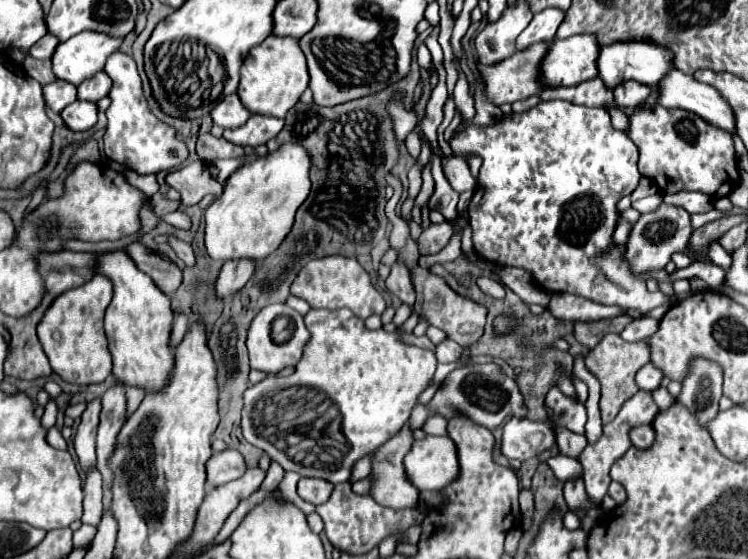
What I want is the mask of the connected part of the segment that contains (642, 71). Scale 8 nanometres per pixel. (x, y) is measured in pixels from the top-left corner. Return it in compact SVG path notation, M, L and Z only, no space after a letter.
M631 41L631 43L613 43L607 47L601 47L599 59L597 59L597 69L599 69L601 81L611 91L625 81L655 85L663 79L665 73L669 73L675 67L673 67L673 55L665 47L655 45L655 43L647 43L647 41Z

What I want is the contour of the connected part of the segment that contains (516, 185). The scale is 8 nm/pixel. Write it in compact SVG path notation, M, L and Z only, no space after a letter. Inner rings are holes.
M563 99L541 101L525 113L511 113L493 125L469 125L461 123L461 131L453 131L449 147L455 157L465 159L465 155L479 155L483 165L477 175L477 185L481 189L479 211L471 211L469 227L473 231L473 249L479 257L511 267L523 267L531 271L533 277L553 293L565 291L601 305L619 305L647 313L653 307L669 305L669 295L651 293L647 281L667 281L701 277L709 289L721 289L725 281L725 269L711 261L693 261L685 269L675 273L663 271L643 271L637 275L629 263L625 263L625 245L613 243L613 231L619 221L617 201L631 195L637 187L641 175L637 171L639 151L635 143L619 129L611 125L611 117L603 107L575 105ZM603 255L603 267L597 265L597 257Z

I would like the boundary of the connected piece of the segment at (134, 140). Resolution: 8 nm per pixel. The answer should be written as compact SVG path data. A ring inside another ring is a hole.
M115 51L107 59L103 71L113 81L113 87L109 93L111 105L105 111L105 115L109 119L107 131L103 135L105 155L117 163L129 165L137 173L175 171L187 159L187 147L185 147L185 143L175 139L173 127L161 123L159 119L155 119L155 115L149 113L143 91L141 91L141 77L137 73L135 61L129 55Z

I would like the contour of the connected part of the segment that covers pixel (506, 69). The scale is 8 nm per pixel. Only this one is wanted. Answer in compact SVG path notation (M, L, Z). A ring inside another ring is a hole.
M535 43L533 47L527 47L523 51L515 51L509 59L495 63L495 65L477 65L479 75L483 77L485 83L485 95L493 105L501 103L513 103L519 99L527 99L539 91L539 79L537 79L537 69L547 51L547 43Z

